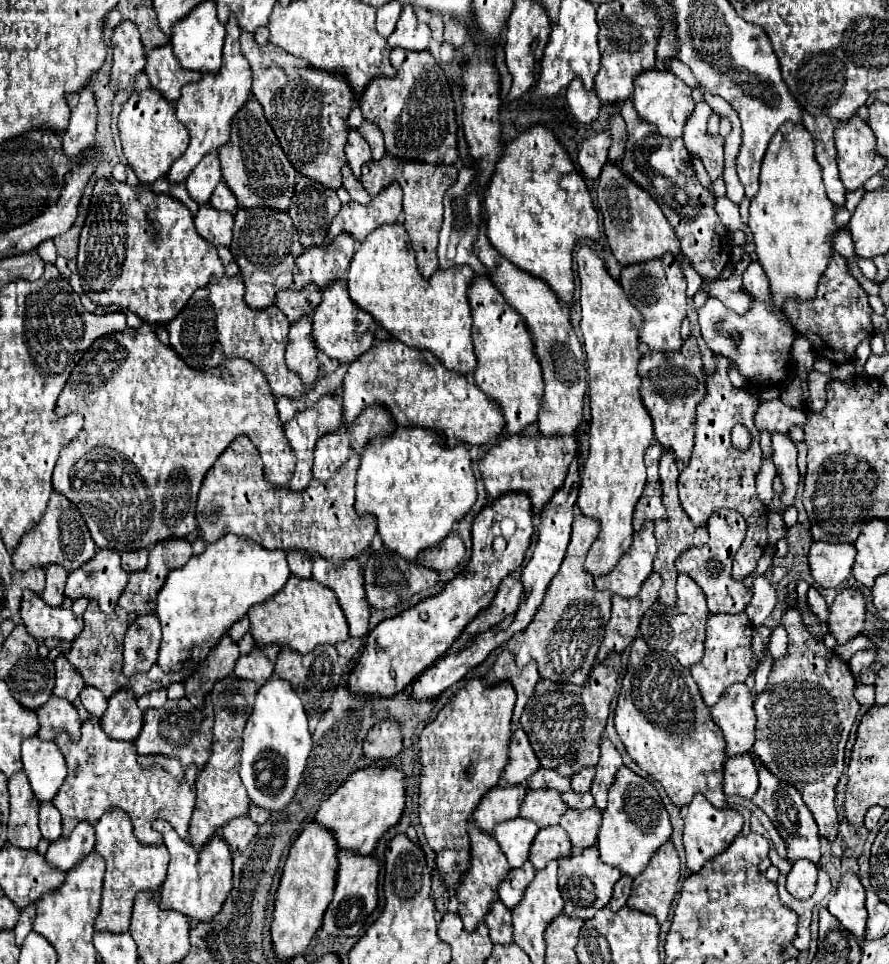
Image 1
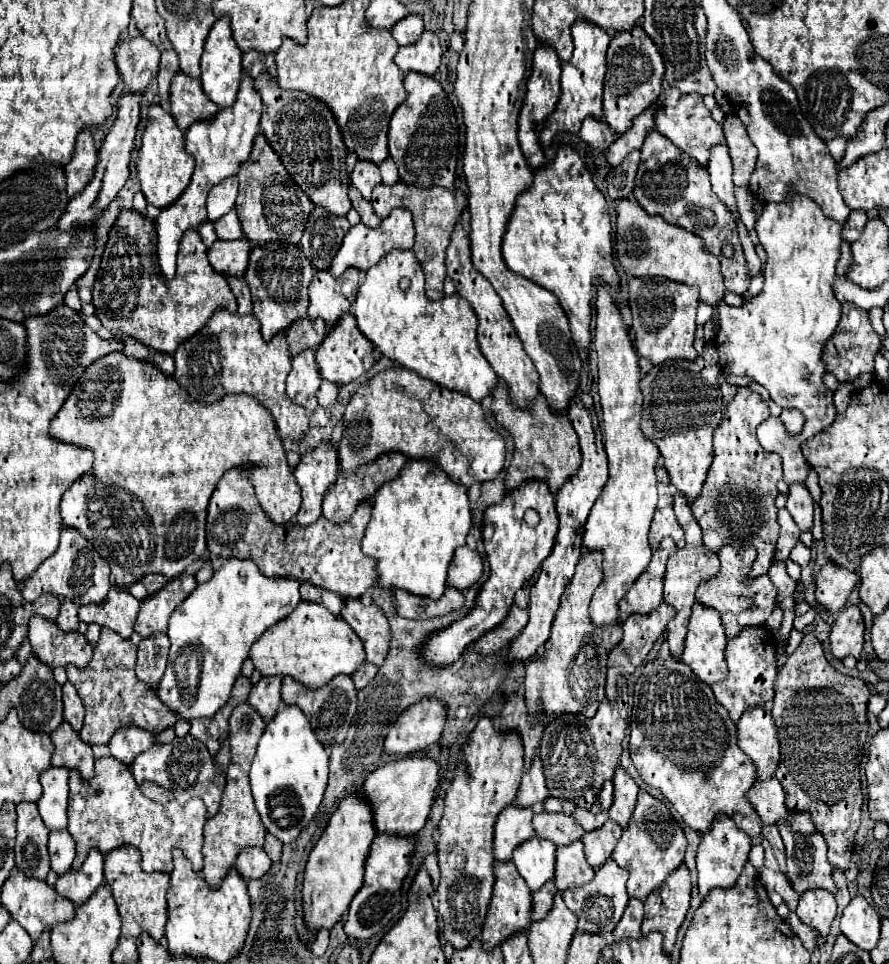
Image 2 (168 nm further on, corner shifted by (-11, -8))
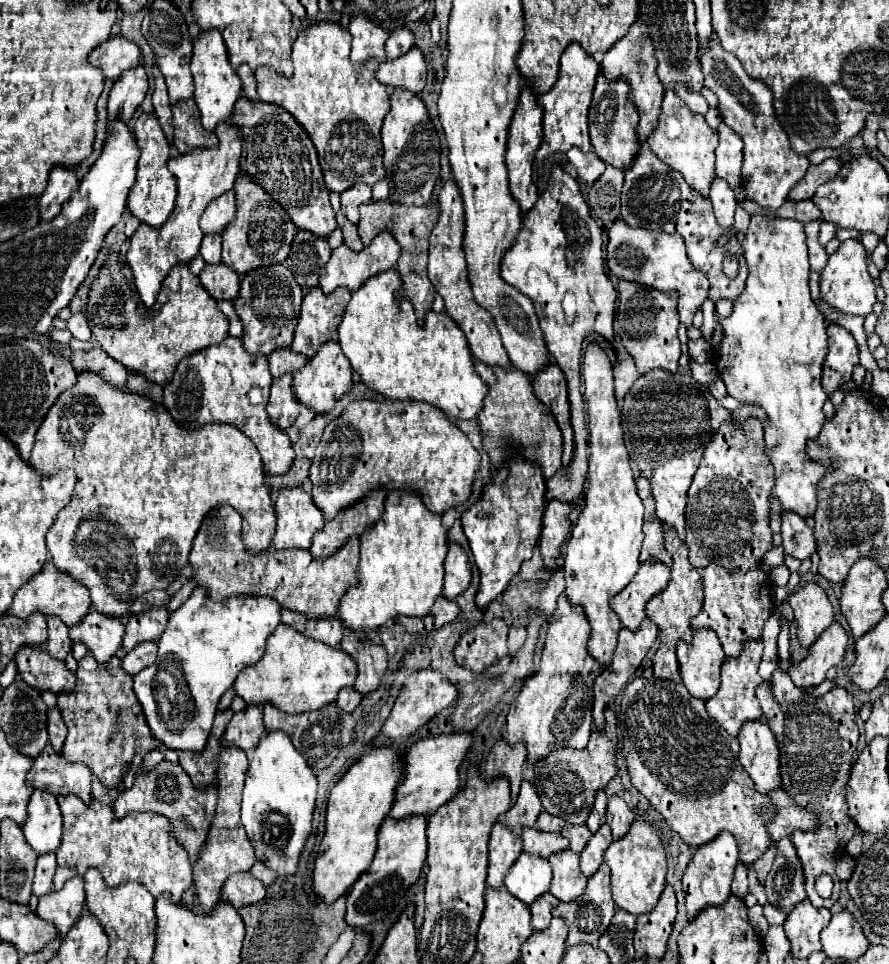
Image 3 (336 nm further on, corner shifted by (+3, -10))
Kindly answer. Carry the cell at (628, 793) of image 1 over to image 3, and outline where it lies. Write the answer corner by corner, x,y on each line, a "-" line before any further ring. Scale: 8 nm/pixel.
636,817
630,823
628,833
624,837
612,841
608,851
604,853
604,863
610,865
610,869
612,869
612,899
620,909
624,909
632,915
648,913
654,909
654,905
666,885
668,865
666,865
666,849
660,839
660,833
656,831
656,827
650,821

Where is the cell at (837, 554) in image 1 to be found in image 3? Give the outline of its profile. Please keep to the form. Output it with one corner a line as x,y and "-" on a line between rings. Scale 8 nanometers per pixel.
806,583
788,599
798,623
800,645
808,647
834,621
834,611
828,601
828,595
818,583

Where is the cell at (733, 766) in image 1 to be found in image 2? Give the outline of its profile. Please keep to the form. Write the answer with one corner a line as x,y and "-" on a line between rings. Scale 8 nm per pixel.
772,777
770,781
756,781
756,785
748,793
748,799
760,819
768,825
776,825
780,819
786,819
790,815
786,807
786,793
776,777

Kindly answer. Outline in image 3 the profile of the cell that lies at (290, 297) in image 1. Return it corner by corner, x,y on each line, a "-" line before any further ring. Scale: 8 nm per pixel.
280,347
280,351
272,351
272,355
268,355
272,377
294,373
296,369
302,369
306,361
308,359
304,359
302,355
296,355
296,351
292,351
290,347

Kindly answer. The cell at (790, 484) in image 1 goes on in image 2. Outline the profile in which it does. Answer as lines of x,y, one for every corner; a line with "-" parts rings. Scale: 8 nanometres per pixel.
790,485
790,495
786,509
790,511
794,523
800,531
810,531
814,525
814,501
806,485

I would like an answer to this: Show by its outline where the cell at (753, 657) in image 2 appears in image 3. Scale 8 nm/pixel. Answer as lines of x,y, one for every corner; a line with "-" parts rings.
752,639
752,643
748,643
748,647
744,647
744,651
738,657
732,657
732,659
726,657
724,663
722,663
720,689
712,699
706,701
708,715
734,737
738,735
740,725
744,721
752,721
752,719
758,719
762,715
760,703
756,699
756,693
754,693
754,689
762,683
762,677
758,675
758,663
760,663
760,657
762,657
762,649
764,649
762,641

